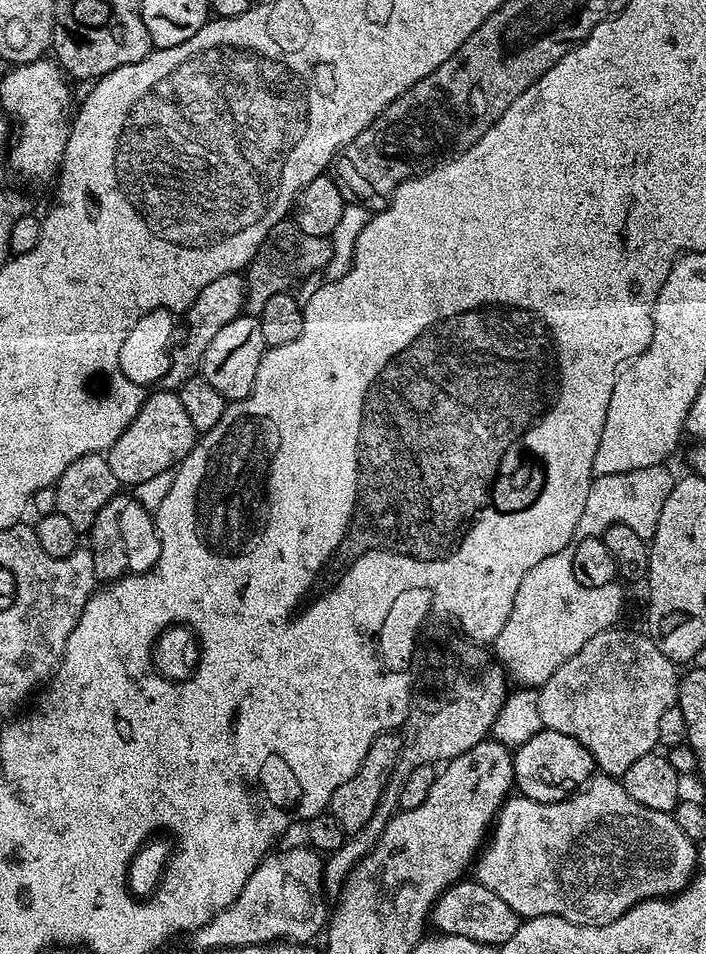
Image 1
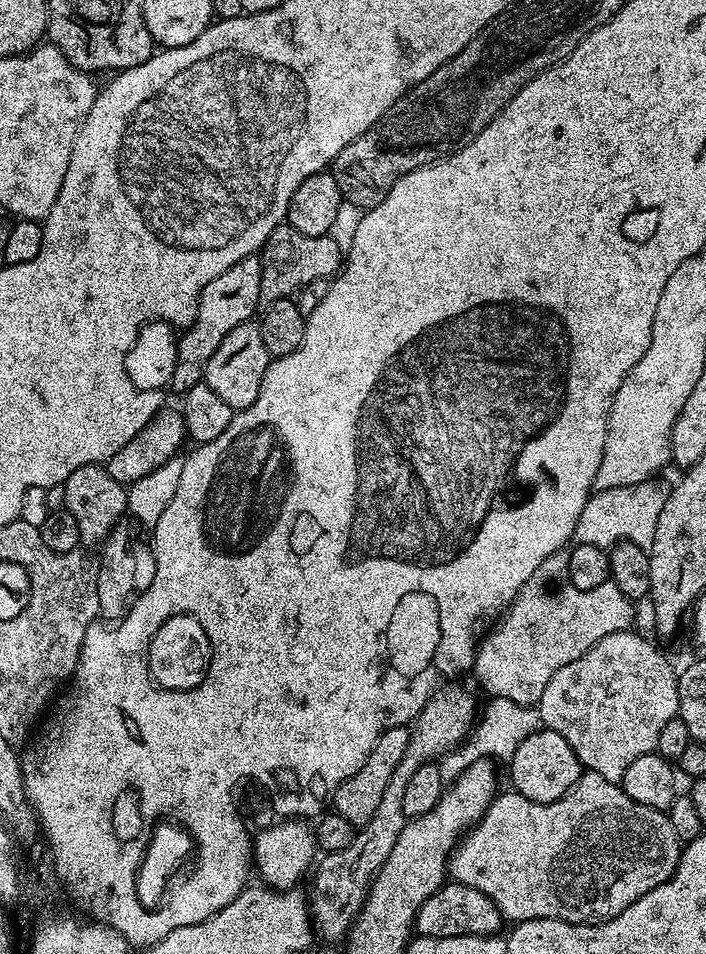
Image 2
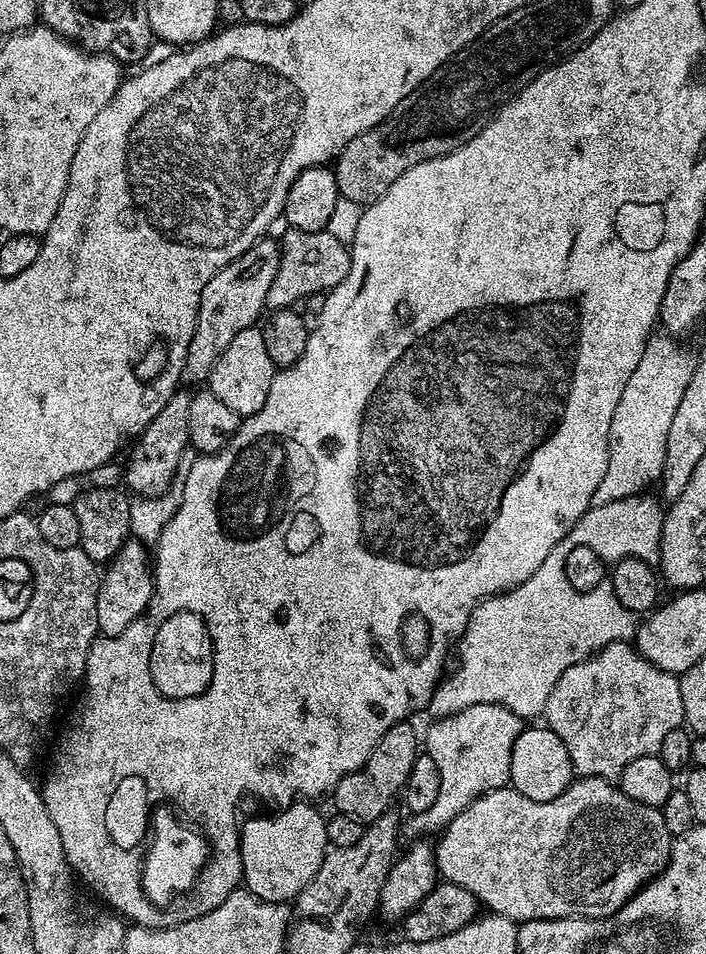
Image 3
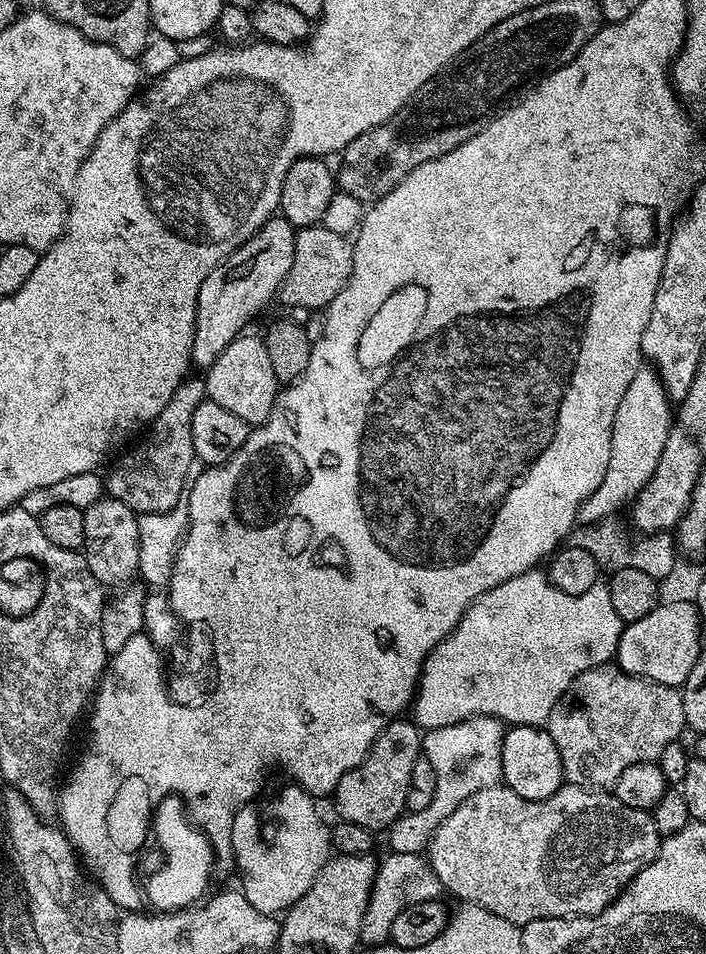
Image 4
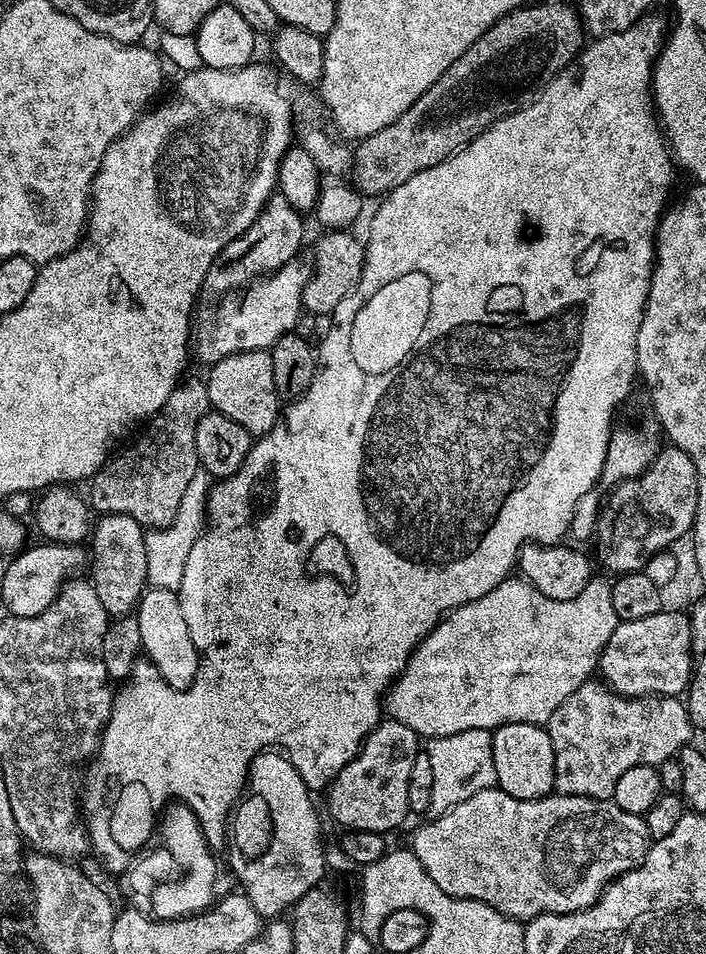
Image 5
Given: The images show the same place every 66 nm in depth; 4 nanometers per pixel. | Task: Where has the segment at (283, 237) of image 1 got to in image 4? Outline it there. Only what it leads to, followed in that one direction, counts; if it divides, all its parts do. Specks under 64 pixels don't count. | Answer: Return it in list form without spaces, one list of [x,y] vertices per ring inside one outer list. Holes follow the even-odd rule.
[[[322,226],[302,228],[297,231],[294,242],[294,266],[286,274],[278,293],[279,303],[289,304],[292,308],[327,309],[334,298],[347,286],[352,277],[352,244],[349,237],[334,234]]]

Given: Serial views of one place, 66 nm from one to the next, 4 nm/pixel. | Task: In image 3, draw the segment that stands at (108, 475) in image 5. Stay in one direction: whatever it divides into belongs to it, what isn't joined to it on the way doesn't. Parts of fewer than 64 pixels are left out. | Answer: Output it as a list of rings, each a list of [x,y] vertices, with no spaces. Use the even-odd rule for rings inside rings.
[[[178,390],[158,410],[156,417],[144,427],[138,439],[135,441],[136,449],[132,452],[132,457],[122,468],[122,480],[126,485],[127,491],[140,496],[151,496],[167,491],[173,483],[172,480],[181,471],[180,459],[184,456],[184,451],[189,451],[188,427],[190,426],[190,402],[192,401],[192,392],[188,390]],[[186,391],[186,392],[184,392]],[[180,468],[180,469],[179,469]],[[172,480],[172,481],[171,481]],[[132,491],[132,492],[131,492]]]

